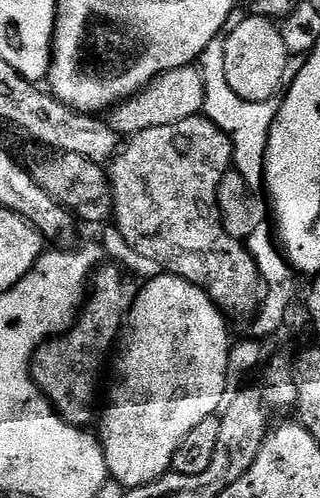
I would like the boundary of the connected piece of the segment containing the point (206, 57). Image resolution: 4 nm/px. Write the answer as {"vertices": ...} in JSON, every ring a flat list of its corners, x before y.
{"vertices":[[221,40,208,43,208,47,202,52,200,58,202,78,206,84,206,102,202,113,220,131,229,135,234,145,233,168,240,175,244,175,244,183,256,191,263,188,266,179,266,148,268,147,268,135,272,123,278,114,279,102,277,100,252,103,240,99,232,87,228,87,228,79,224,79,224,44]]}

